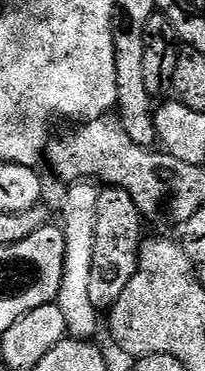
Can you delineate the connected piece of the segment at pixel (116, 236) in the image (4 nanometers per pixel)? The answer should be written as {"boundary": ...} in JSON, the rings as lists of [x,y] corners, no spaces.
{"boundary":[[[104,187],[97,198],[97,242],[93,242],[93,271],[89,277],[89,299],[100,310],[109,310],[133,282],[139,265],[139,248],[145,239],[145,217],[124,188]]]}

